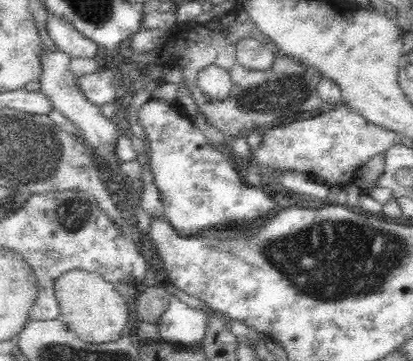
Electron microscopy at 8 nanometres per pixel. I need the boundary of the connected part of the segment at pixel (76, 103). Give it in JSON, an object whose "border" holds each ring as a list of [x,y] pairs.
{"border":[[[41,42],[39,57],[41,57],[41,74],[38,79],[41,83],[40,92],[49,99],[52,108],[62,112],[64,116],[76,124],[78,130],[84,134],[84,142],[89,146],[93,146],[97,154],[104,156],[107,164],[113,168],[114,172],[117,172],[115,180],[118,183],[121,182],[126,176],[120,171],[119,165],[121,162],[115,157],[115,153],[111,151],[113,144],[117,142],[117,120],[109,120],[103,117],[100,107],[89,102],[87,97],[83,95],[83,91],[79,88],[77,76],[71,73],[69,67],[71,57],[66,52],[57,50],[57,48],[51,50]]]}

